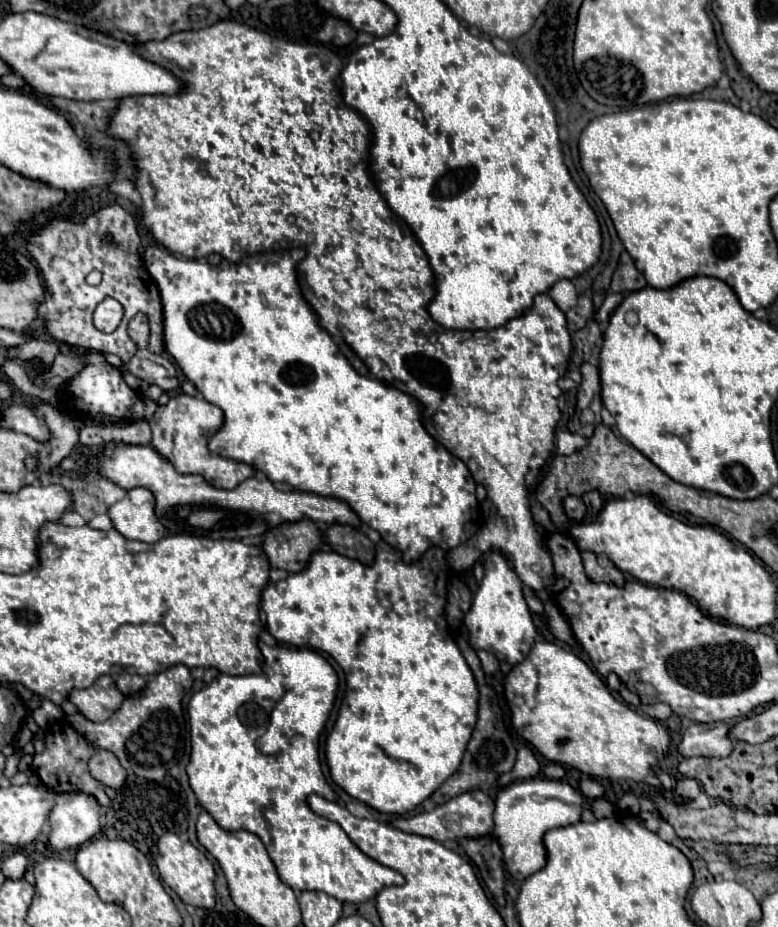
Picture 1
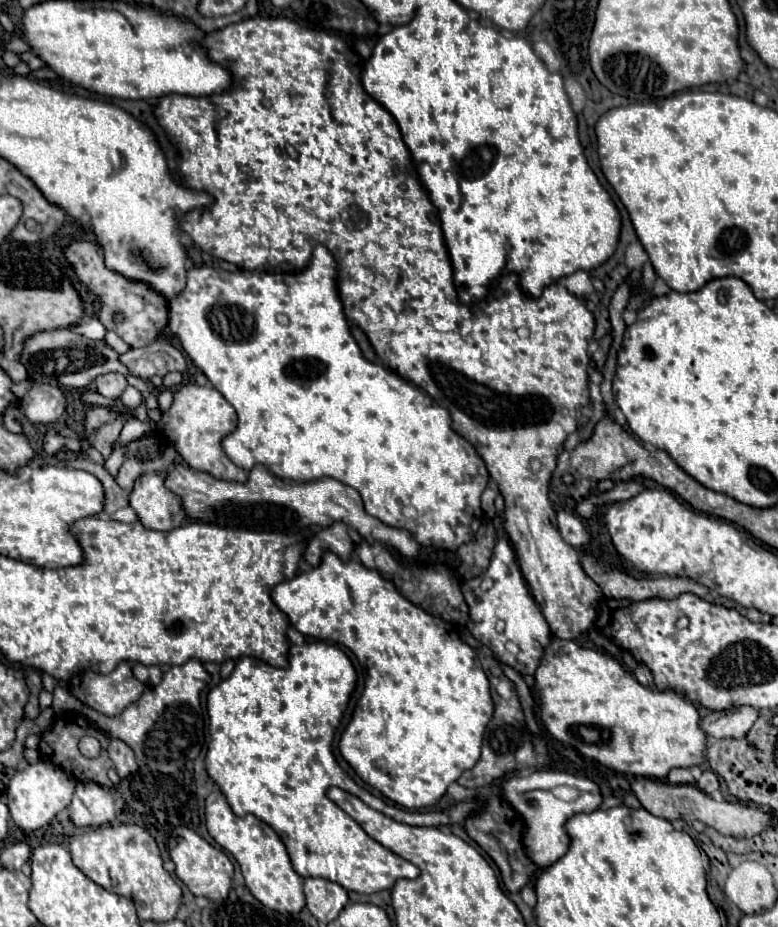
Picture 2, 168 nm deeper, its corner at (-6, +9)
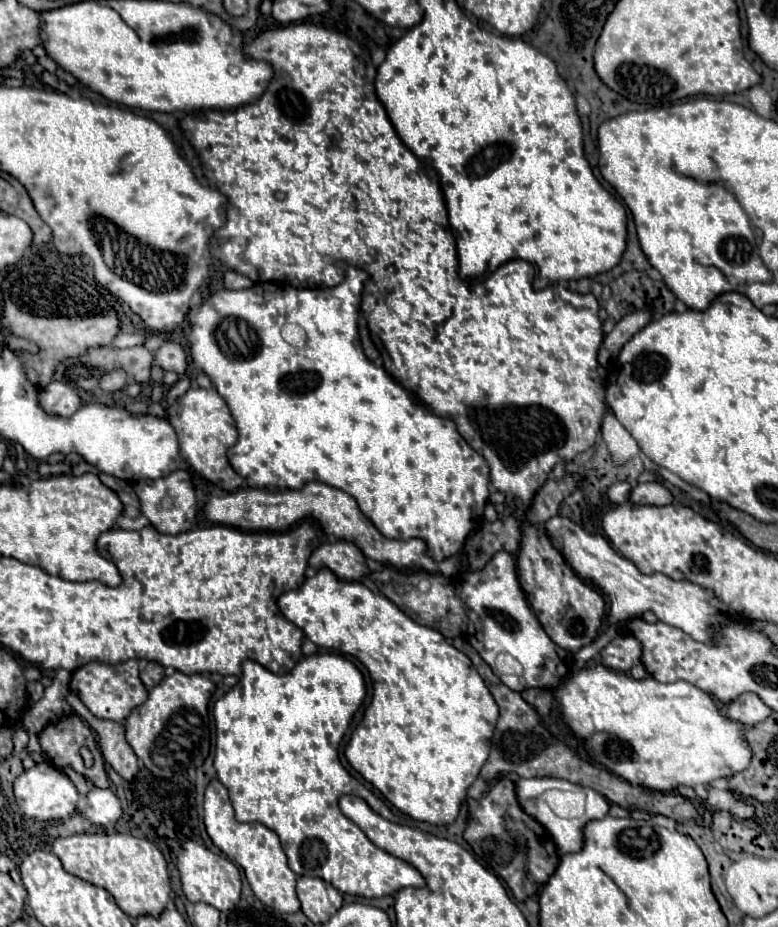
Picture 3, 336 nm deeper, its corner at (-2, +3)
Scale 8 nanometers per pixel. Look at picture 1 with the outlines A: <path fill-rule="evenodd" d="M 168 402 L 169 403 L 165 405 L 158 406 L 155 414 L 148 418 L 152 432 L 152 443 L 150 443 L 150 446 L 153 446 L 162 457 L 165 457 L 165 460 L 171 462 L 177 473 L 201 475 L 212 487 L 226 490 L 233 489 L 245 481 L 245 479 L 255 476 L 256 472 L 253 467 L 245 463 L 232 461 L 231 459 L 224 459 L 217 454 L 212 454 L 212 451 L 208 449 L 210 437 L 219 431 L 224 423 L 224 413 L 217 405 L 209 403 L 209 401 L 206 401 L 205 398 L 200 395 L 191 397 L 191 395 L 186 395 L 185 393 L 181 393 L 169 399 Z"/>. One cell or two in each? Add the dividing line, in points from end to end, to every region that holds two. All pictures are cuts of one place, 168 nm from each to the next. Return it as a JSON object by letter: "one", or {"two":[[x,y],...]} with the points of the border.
{"A":"one"}

